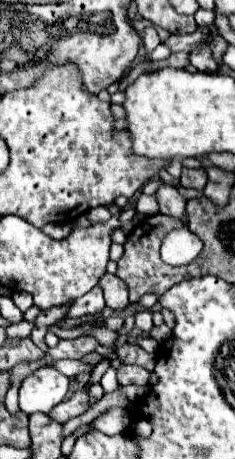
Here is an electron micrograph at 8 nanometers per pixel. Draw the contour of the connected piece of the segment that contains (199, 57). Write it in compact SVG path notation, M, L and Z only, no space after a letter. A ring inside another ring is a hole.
M202 47L200 53L192 53L192 65L198 71L206 71L206 73L218 71L218 65L212 61L212 53L210 53L208 47Z

